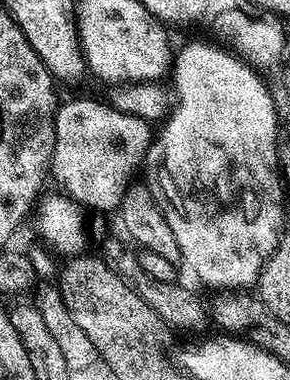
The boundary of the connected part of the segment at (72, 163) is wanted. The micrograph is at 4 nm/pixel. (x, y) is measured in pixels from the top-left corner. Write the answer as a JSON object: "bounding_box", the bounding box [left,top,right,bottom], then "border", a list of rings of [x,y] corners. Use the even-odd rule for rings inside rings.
{"bounding_box":[50,100,153,213],"border":[[[67,100],[55,109],[55,149],[51,155],[50,175],[60,184],[62,195],[72,198],[84,209],[96,208],[99,212],[114,213],[125,190],[133,182],[135,171],[147,159],[153,139],[152,125],[133,114],[121,114],[105,102],[95,100]]]}

